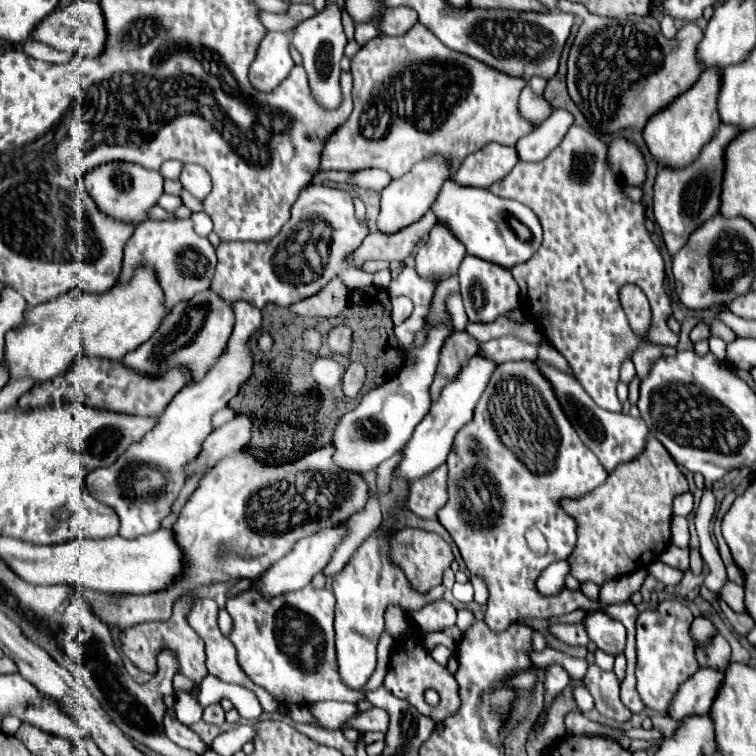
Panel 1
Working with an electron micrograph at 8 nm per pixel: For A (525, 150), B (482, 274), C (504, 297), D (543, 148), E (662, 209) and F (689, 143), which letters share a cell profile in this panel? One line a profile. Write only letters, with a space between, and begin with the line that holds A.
A D
B C
E
F

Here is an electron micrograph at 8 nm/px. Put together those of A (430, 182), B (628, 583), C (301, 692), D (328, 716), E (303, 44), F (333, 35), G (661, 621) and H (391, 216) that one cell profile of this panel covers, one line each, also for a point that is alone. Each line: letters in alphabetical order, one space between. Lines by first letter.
A H
B
C
D
E F
G

